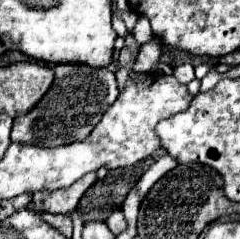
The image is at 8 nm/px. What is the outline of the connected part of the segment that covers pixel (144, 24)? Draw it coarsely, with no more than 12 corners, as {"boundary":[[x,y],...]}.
{"boundary":[[144,16],[138,22],[132,30],[132,36],[138,44],[150,42],[152,28]]}

